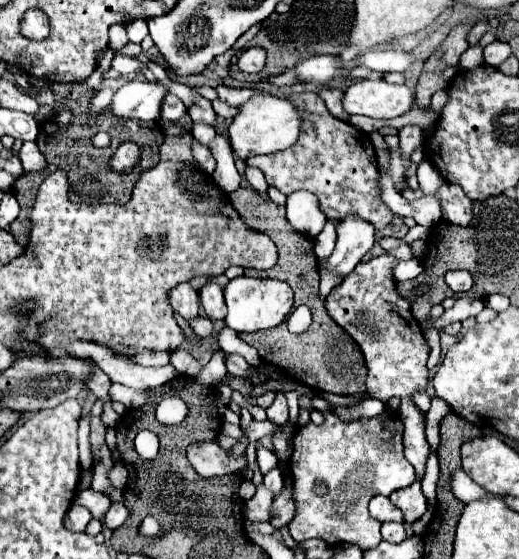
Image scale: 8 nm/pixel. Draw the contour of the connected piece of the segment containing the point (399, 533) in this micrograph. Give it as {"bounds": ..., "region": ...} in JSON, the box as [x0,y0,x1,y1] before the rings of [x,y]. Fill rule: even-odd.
{"bounds":[381,521,407,543],"region":[[[385,521],[381,525],[381,535],[389,543],[401,543],[407,537],[405,535],[405,525],[403,523],[397,523],[397,521]]]}

